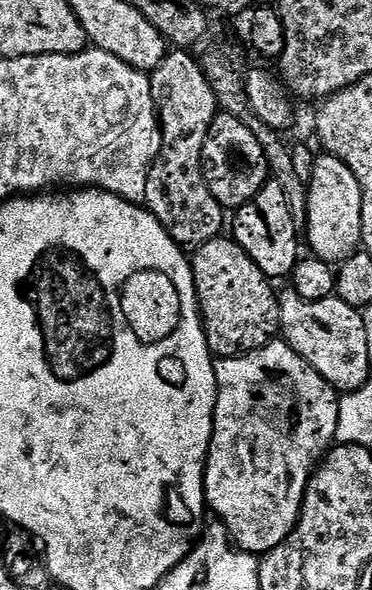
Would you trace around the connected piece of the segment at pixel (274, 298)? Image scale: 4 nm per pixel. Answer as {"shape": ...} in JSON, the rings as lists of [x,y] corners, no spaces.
{"shape":[[[221,235],[210,239],[206,244],[201,245],[194,253],[194,272],[196,275],[196,300],[200,303],[200,316],[204,323],[204,334],[208,340],[208,347],[217,358],[243,357],[245,353],[253,353],[255,349],[260,349],[263,345],[269,345],[270,342],[280,333],[280,303],[277,290],[272,290],[273,282],[261,269],[256,266],[254,259],[250,259],[242,251],[238,242],[232,240],[231,236]]]}

